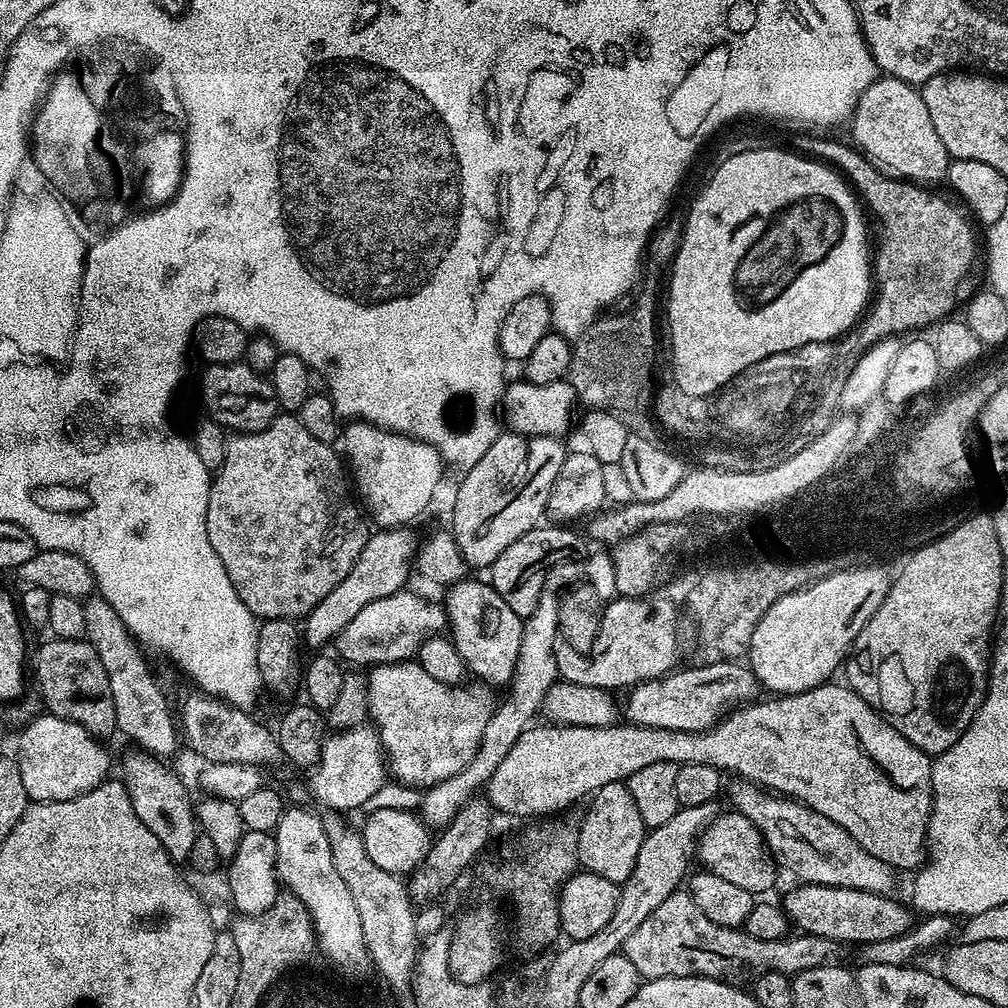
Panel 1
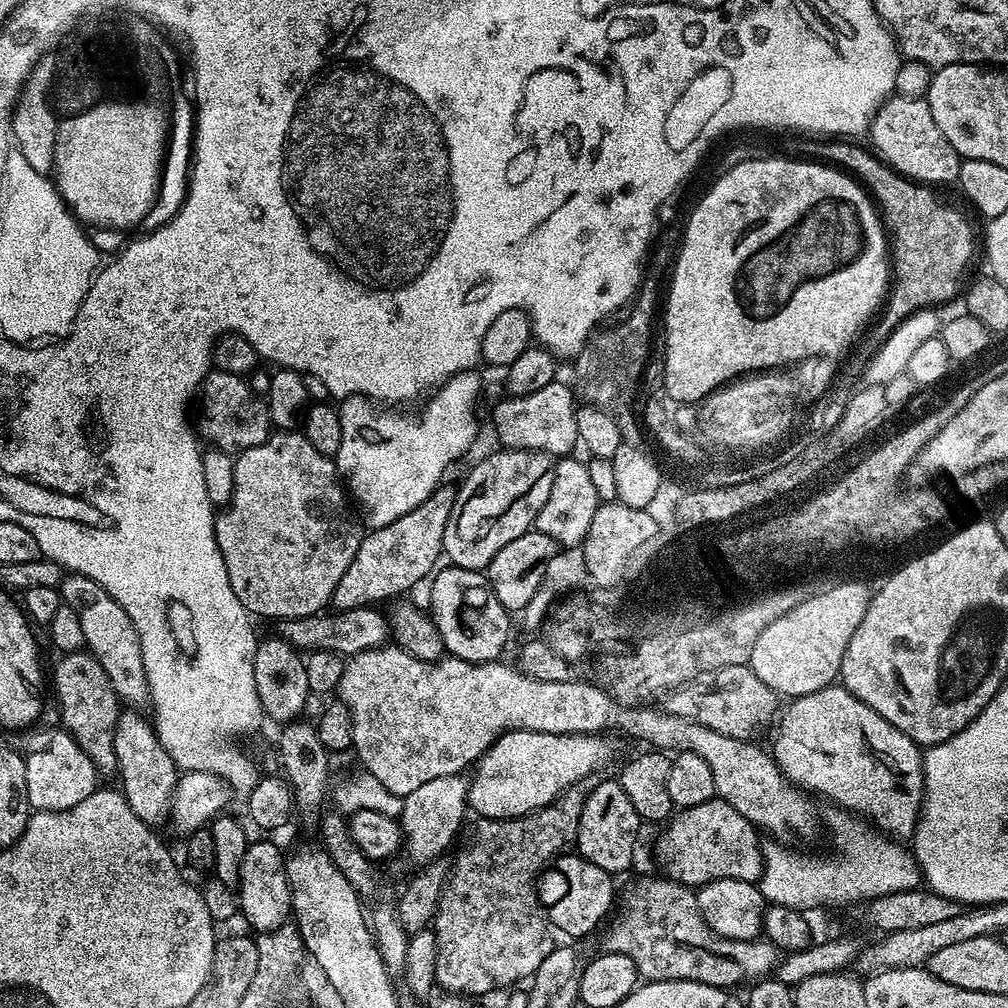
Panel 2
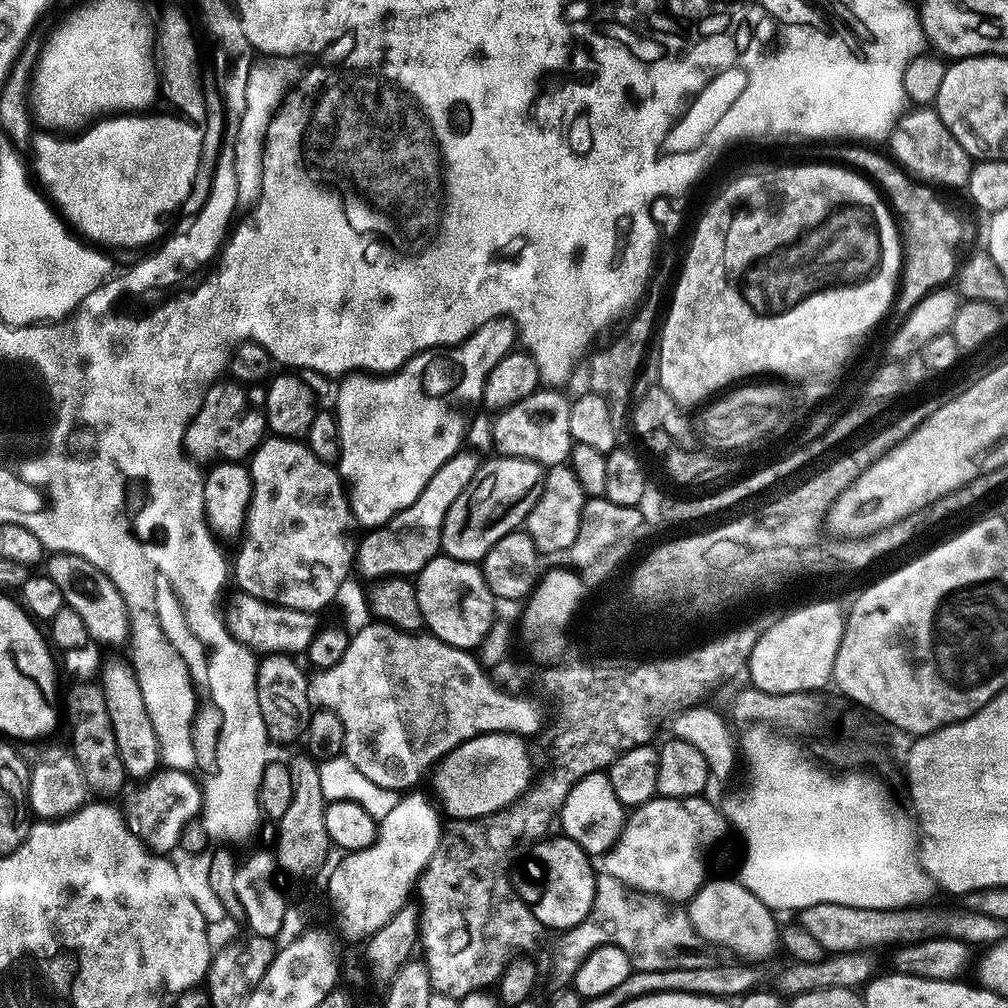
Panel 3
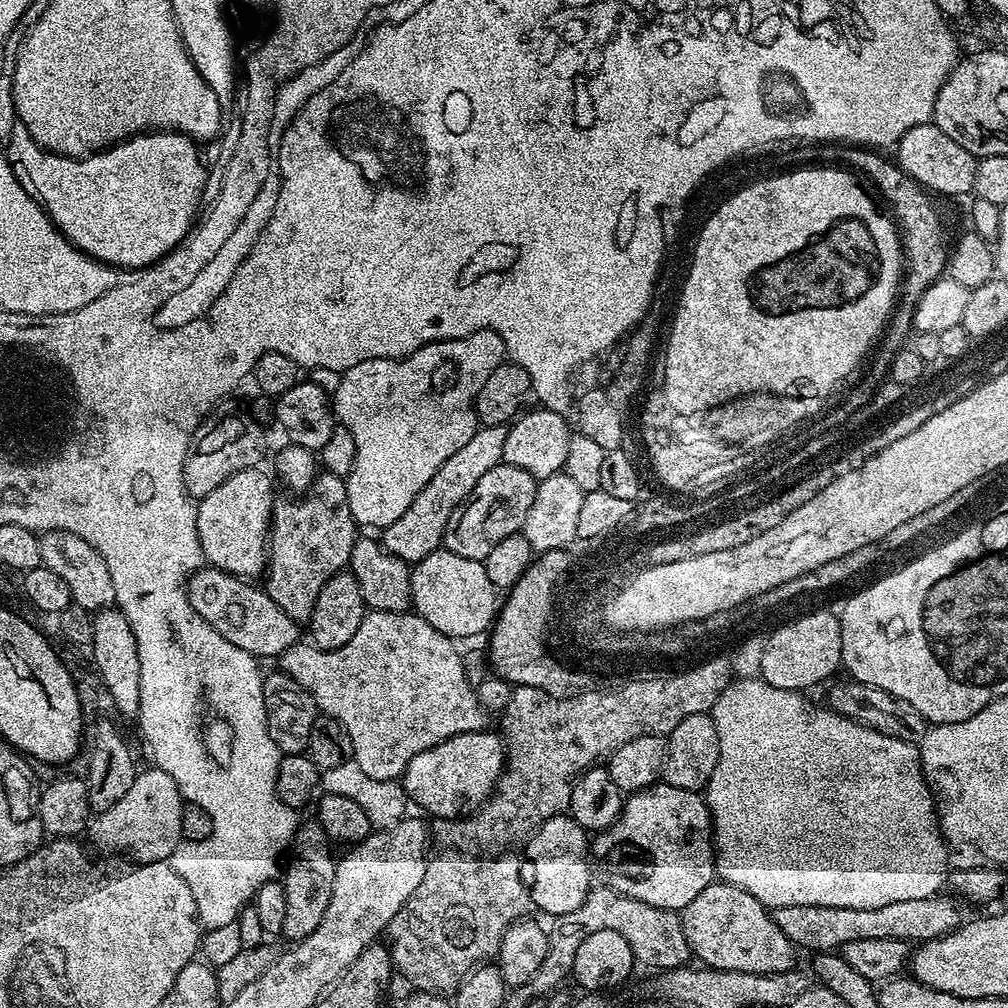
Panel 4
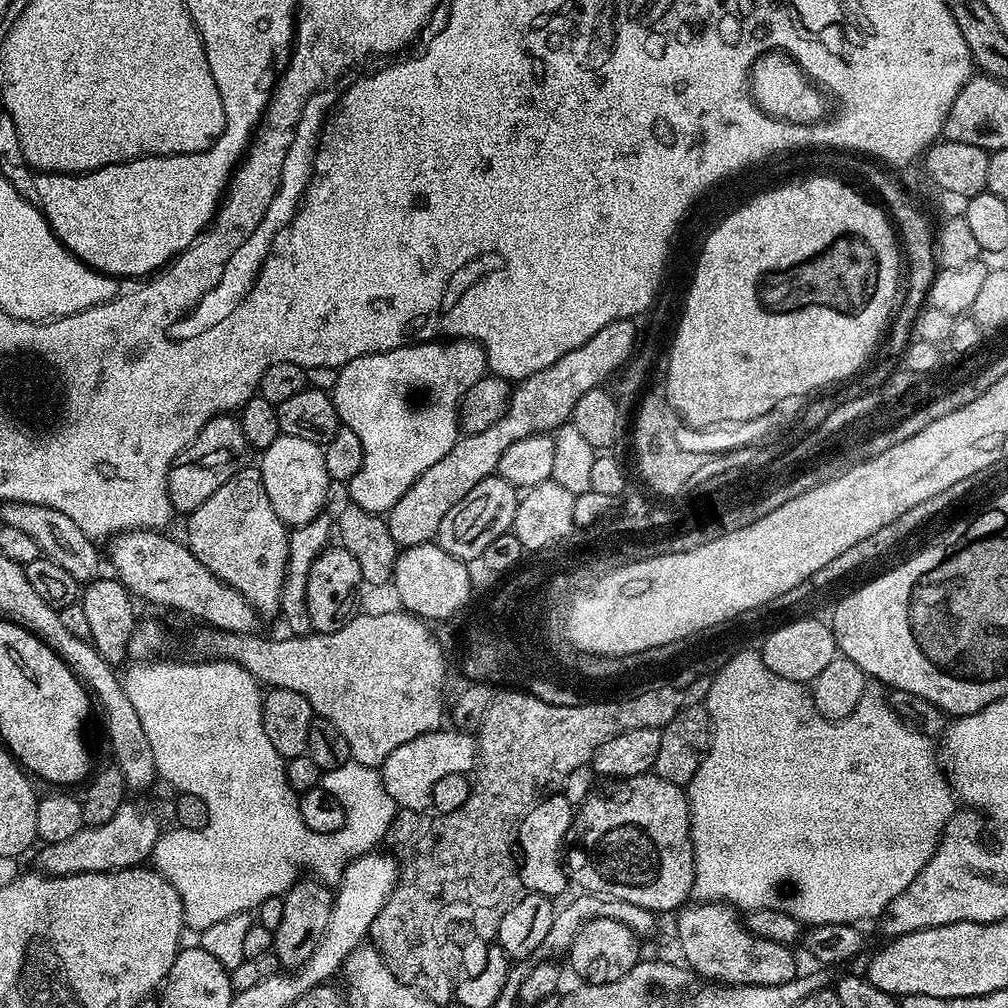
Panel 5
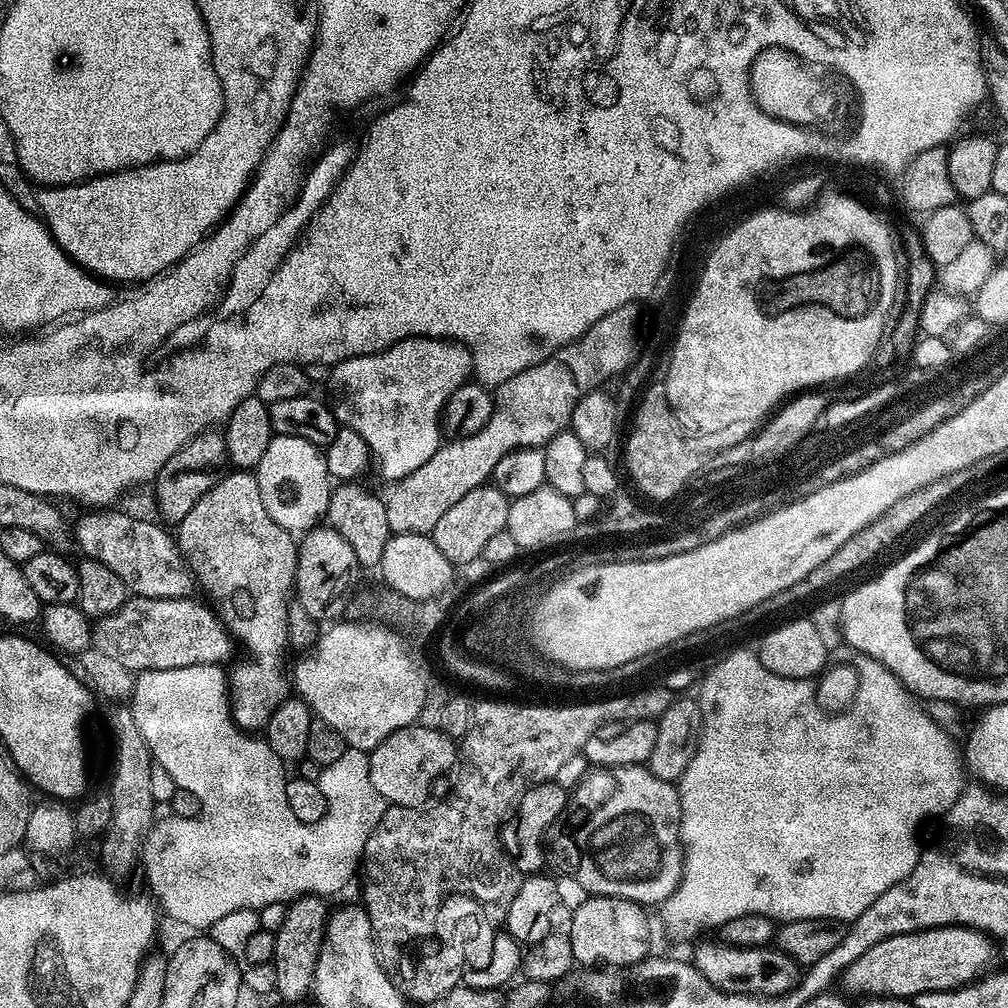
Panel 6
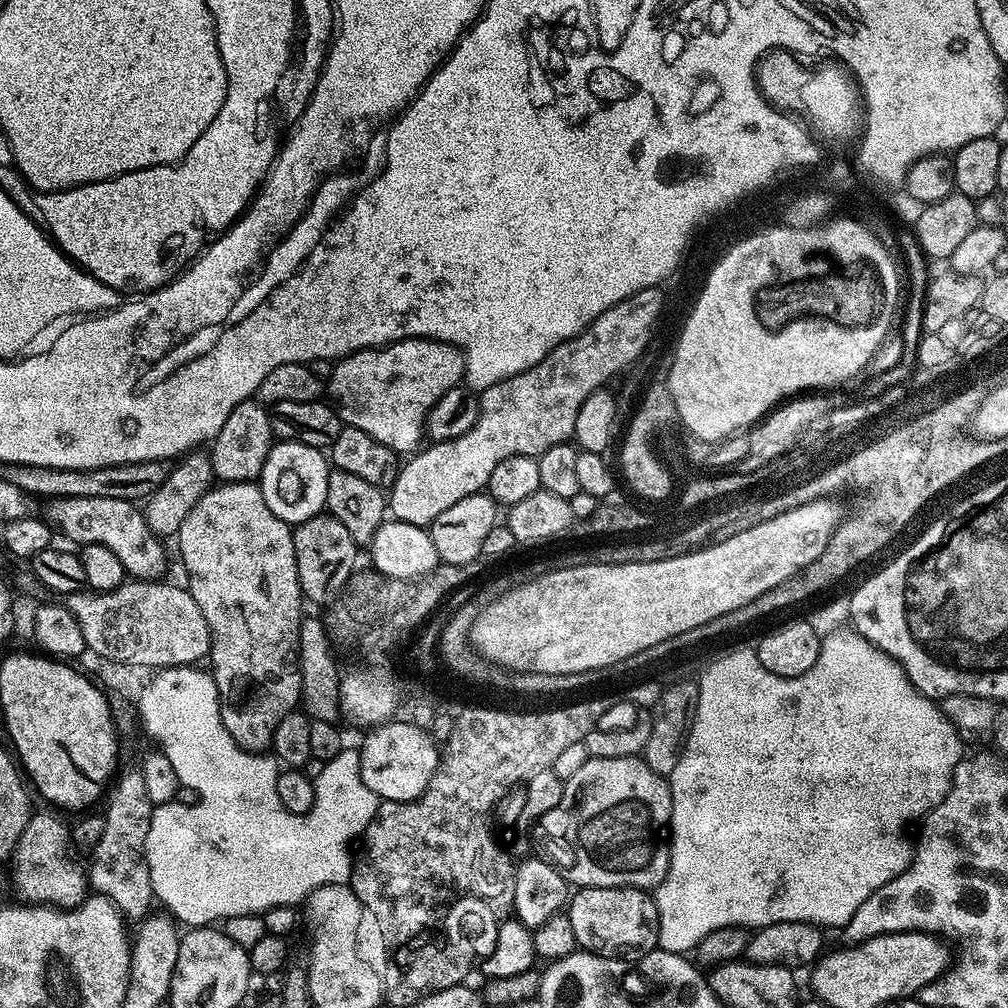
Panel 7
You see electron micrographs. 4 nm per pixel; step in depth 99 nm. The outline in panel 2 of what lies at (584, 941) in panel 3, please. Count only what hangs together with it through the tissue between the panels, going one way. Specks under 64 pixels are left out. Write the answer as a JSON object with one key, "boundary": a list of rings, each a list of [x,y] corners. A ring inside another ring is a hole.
{"boundary":[[[667,878],[654,881],[648,892],[629,898],[628,909],[608,932],[606,948],[626,954],[645,981],[693,980],[725,990],[765,977],[778,963],[778,949],[763,938],[735,940],[710,930],[700,913],[696,892]]]}

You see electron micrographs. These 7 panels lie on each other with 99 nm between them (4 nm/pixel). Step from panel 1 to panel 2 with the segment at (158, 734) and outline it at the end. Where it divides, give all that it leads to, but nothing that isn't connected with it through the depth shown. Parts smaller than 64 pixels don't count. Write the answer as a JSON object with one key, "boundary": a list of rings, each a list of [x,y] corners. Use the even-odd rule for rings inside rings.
{"boundary":[[[80,572],[65,575],[59,589],[61,601],[69,604],[82,621],[82,634],[87,651],[96,657],[102,670],[106,670],[106,678],[110,678],[110,686],[117,697],[128,706],[147,705],[150,697],[146,666],[142,662],[140,635],[134,630],[134,622],[130,622],[126,610],[122,610],[120,603],[105,588],[98,586],[98,582],[86,578]]]}

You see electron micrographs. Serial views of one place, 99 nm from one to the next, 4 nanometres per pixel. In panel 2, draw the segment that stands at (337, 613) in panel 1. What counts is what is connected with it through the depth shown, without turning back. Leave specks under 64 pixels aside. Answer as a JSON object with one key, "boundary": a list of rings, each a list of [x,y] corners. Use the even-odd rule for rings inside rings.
{"boundary":[[[441,486],[430,494],[430,498],[426,498],[426,502],[402,514],[402,518],[381,528],[371,529],[358,546],[354,562],[350,562],[346,574],[342,574],[342,582],[338,582],[332,595],[331,607],[349,612],[352,608],[376,606],[381,603],[379,600],[408,594],[419,580],[427,581],[437,567],[436,559],[441,559],[446,522],[455,501],[456,488]]]}

